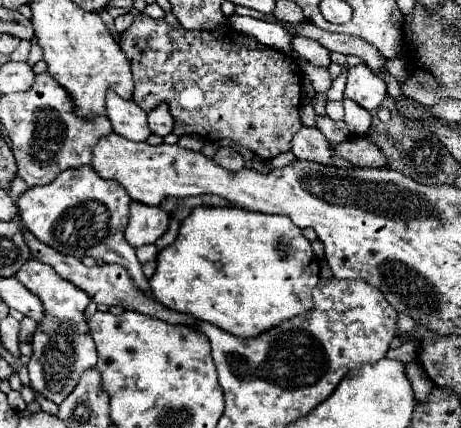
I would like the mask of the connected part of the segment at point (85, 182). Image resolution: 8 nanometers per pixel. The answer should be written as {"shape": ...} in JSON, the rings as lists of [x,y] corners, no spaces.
{"shape":[[[89,165],[63,171],[53,183],[47,187],[31,187],[27,189],[19,201],[19,217],[21,223],[45,245],[57,249],[63,255],[71,255],[77,259],[93,257],[105,263],[123,265],[133,281],[151,295],[149,283],[141,271],[141,263],[137,261],[135,249],[125,239],[125,227],[129,223],[129,205],[133,201],[123,191],[123,187],[115,181],[101,179]]]}

